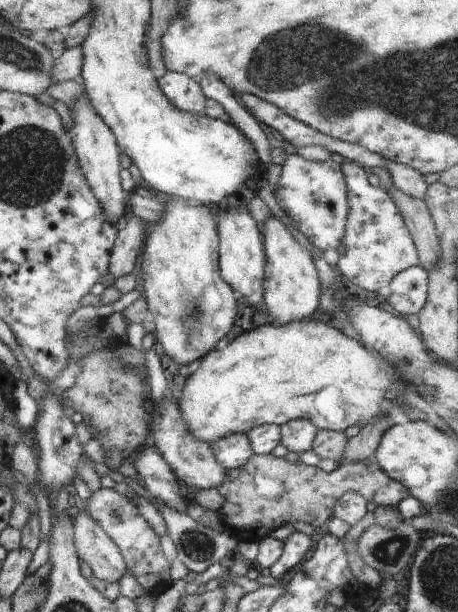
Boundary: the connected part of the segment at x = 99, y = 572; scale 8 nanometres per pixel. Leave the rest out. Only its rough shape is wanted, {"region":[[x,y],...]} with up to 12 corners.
{"region":[[91,514],[74,519],[79,558],[104,584],[128,572],[123,551]]}

